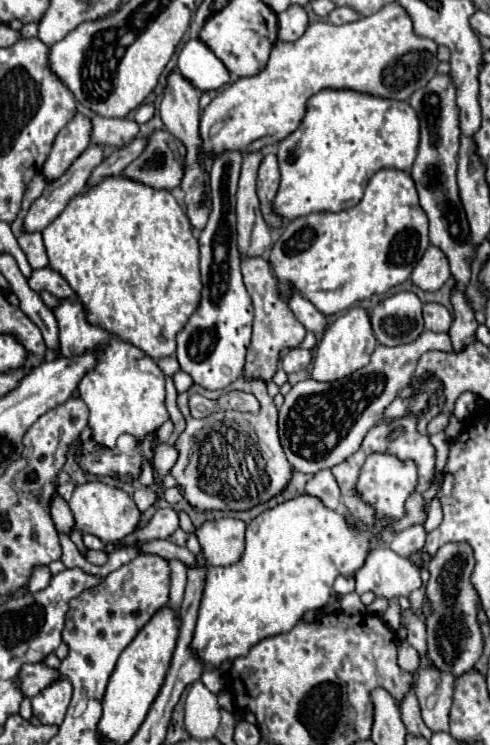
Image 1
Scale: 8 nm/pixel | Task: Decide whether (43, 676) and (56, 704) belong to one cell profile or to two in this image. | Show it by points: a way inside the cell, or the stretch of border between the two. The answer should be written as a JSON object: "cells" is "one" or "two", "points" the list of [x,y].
{"cells":"two","points":[[31,699],[37,696],[39,692],[45,691],[45,688],[48,688],[49,686],[51,686],[51,684],[54,684],[55,682],[64,679]]}

